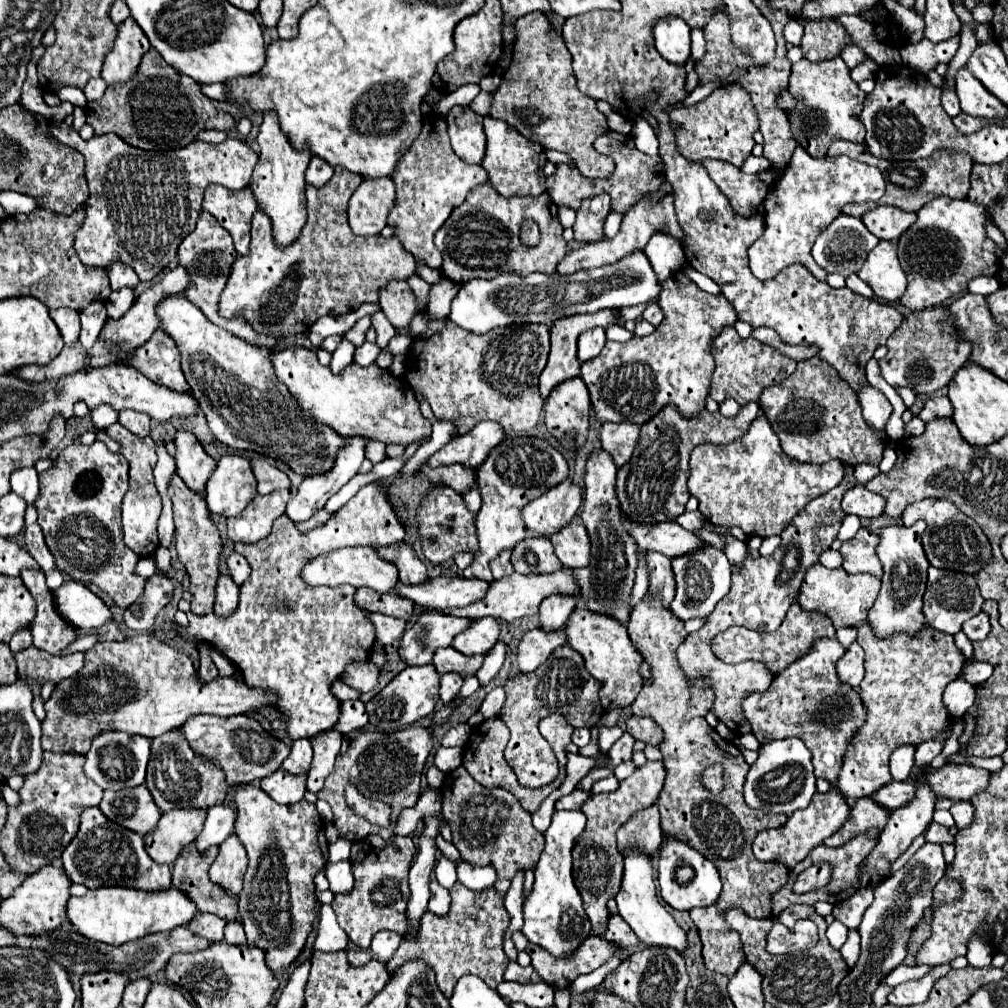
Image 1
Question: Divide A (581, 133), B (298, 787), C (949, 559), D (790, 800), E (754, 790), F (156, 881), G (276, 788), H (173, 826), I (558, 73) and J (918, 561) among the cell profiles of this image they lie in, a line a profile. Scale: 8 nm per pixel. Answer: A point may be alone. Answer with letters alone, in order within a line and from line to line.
A I
B G
C
D E
F
H
J

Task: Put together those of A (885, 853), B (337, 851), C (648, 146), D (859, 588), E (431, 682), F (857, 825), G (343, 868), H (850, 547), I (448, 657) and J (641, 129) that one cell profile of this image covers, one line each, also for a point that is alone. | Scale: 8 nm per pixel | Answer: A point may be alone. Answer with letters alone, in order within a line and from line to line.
A
B
C J
D
E
F
G
H
I

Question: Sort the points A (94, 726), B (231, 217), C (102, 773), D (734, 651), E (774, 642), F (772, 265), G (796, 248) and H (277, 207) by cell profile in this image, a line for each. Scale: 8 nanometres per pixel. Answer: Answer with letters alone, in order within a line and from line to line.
A
B
C
D E
F G
H

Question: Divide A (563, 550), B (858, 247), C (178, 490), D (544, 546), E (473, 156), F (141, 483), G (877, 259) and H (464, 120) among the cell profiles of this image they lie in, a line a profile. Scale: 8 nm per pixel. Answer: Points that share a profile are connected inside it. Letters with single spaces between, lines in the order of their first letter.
A
B
C
D
E H
F
G

